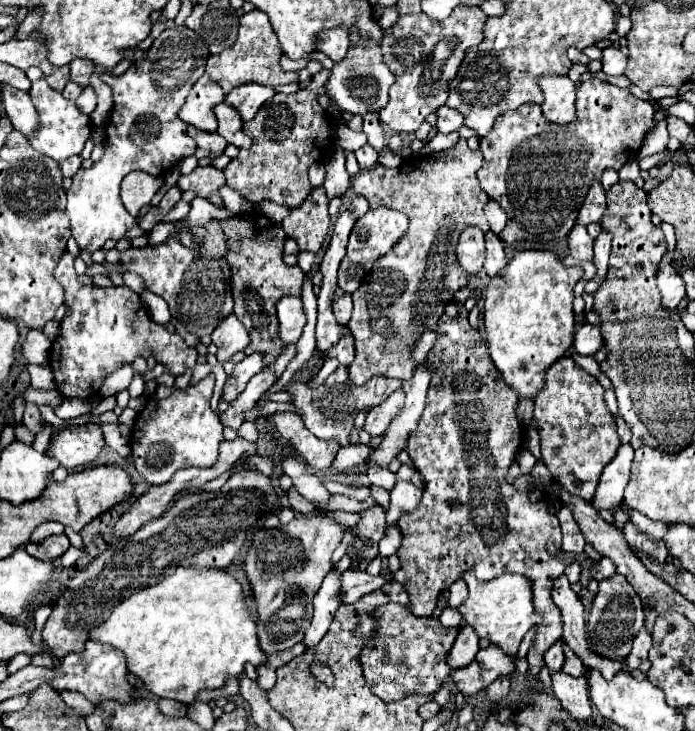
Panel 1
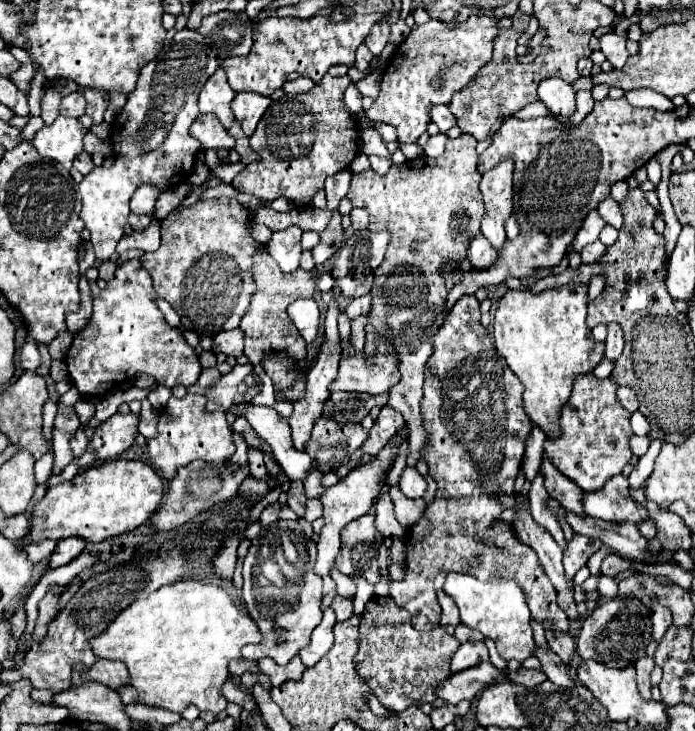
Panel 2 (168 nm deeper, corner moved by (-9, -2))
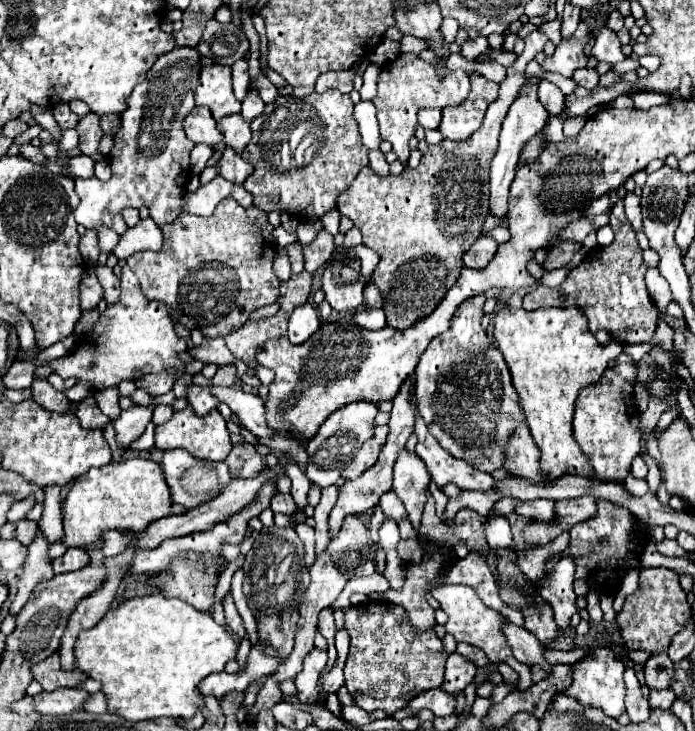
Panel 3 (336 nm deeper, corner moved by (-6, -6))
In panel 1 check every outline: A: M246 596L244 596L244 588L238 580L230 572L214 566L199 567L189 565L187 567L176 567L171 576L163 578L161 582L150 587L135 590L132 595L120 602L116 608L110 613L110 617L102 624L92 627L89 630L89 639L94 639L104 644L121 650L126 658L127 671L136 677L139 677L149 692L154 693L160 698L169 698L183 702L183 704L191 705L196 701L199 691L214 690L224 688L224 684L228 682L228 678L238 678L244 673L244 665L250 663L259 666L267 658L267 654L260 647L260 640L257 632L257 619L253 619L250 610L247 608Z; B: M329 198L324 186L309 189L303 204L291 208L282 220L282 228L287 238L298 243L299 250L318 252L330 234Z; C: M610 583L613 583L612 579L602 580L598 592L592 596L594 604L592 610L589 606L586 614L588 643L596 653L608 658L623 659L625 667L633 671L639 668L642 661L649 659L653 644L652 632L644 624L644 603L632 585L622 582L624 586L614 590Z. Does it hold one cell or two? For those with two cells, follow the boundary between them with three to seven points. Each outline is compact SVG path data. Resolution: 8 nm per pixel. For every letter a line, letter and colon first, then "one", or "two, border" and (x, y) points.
A: one
B: one
C: two, border (644, 625), (636, 633), (629, 651), (622, 658)

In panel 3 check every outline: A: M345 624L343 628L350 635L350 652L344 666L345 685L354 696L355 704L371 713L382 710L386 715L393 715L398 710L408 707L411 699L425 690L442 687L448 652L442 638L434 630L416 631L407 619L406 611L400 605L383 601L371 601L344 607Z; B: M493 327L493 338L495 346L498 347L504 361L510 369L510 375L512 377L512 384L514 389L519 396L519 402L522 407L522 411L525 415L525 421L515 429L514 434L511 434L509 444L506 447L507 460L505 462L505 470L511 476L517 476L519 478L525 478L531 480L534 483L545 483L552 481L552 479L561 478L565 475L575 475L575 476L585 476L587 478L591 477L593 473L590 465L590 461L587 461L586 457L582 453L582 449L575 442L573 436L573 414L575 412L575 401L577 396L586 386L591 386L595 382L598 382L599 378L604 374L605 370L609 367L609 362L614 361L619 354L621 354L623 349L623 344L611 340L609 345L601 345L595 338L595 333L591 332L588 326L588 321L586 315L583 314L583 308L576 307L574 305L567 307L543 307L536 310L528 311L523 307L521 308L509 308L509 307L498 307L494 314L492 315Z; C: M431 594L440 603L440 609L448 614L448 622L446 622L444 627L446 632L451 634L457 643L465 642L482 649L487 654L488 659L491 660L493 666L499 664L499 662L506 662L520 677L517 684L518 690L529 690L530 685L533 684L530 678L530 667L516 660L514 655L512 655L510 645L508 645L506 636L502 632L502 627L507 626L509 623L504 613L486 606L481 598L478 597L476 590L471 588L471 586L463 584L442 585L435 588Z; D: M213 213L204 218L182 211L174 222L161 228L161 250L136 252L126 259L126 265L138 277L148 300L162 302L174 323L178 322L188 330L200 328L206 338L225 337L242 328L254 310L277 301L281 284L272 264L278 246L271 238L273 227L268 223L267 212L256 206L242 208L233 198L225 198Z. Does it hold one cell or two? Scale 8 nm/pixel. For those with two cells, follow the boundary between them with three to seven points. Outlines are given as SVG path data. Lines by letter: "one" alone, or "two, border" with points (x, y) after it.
A: one
B: two, border (525, 420), (530, 435), (539, 449), (539, 466), (549, 480)
C: one
D: one

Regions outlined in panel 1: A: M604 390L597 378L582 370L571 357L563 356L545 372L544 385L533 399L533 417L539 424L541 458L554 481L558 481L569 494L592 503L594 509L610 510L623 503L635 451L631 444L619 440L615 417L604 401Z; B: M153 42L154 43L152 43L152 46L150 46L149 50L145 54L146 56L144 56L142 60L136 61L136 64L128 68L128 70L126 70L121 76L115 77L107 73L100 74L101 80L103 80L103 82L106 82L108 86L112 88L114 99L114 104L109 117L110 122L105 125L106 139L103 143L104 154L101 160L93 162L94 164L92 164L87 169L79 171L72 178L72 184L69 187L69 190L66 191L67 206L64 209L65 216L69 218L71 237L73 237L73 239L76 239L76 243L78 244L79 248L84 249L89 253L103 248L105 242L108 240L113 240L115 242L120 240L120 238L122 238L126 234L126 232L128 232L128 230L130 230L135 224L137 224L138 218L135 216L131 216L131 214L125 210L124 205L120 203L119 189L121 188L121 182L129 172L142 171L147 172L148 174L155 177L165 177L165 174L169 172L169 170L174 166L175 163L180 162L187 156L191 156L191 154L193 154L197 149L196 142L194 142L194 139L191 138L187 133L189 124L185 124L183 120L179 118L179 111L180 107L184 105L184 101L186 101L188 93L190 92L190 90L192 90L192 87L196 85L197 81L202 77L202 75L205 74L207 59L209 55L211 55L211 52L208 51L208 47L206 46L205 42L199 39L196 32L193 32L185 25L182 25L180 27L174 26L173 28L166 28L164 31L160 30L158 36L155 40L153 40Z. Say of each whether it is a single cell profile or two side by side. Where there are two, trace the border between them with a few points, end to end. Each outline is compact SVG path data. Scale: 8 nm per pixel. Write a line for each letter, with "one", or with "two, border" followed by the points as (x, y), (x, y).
A: two, border (621, 443), (616, 449), (615, 454), (603, 467), (591, 502)
B: one

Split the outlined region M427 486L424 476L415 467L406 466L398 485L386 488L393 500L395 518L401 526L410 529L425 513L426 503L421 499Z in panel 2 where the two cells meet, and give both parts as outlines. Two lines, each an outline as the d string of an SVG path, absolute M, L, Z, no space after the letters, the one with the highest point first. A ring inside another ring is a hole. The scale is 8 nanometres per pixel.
M406 466L402 470L401 479L398 486L405 496L409 499L421 501L422 496L428 488L424 476L419 474L415 467Z
M398 485L388 487L386 490L393 500L395 518L401 526L410 529L419 522L422 513L425 513L425 501L407 498Z

